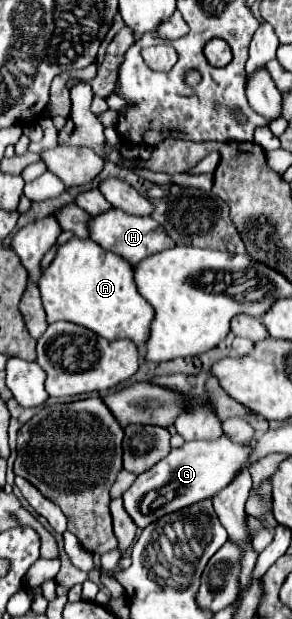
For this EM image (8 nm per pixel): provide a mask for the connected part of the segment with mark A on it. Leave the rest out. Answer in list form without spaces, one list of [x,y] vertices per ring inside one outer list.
[[[73,237],[65,245],[59,245],[57,257],[39,279],[39,291],[47,323],[71,321],[109,341],[127,337],[141,351],[145,349],[155,311],[137,291],[137,285],[133,283],[133,267],[119,255],[99,247],[95,241]]]

